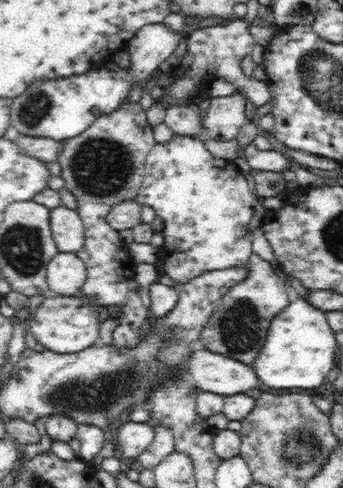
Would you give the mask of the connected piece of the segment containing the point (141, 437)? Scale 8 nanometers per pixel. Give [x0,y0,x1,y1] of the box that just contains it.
[114,419,154,458]

